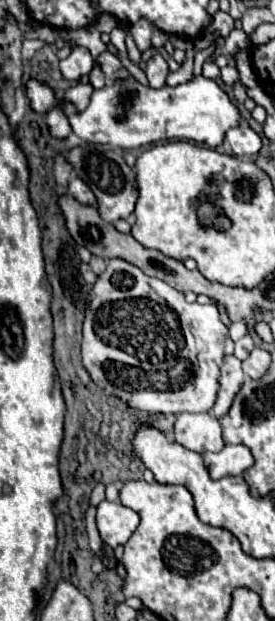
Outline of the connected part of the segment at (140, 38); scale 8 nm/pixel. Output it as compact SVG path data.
M139 19L137 23L133 23L131 25L131 35L133 35L133 39L135 39L135 43L137 43L137 47L139 47L139 51L145 51L145 49L149 49L151 47L151 33L153 33L153 25L149 23L149 21L145 21L145 19Z

